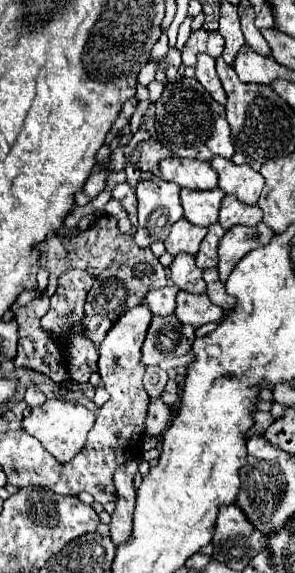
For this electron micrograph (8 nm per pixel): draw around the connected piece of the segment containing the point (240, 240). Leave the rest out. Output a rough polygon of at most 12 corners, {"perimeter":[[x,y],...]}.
{"perimeter":[[264,223],[234,225],[220,239],[220,279],[252,249],[270,243]]}

